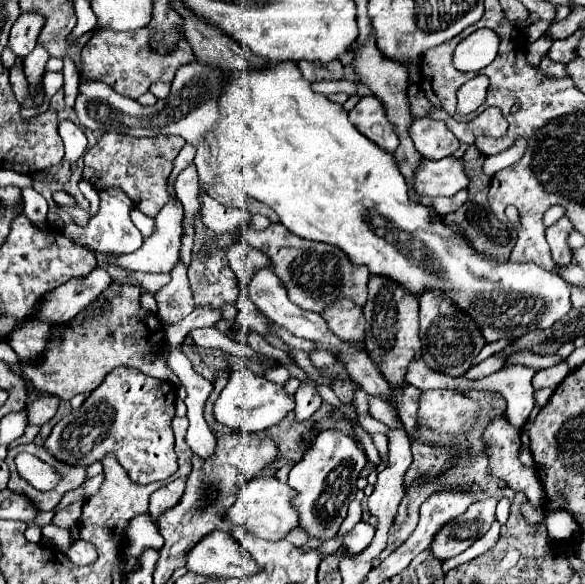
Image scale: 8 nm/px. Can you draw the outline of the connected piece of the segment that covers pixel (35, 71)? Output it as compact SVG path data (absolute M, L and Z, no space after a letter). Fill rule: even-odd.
M35 45L35 51L31 51L25 59L23 59L23 69L25 69L25 77L29 79L29 83L37 83L39 77L45 75L43 67L49 59L49 51L45 51L41 45Z

